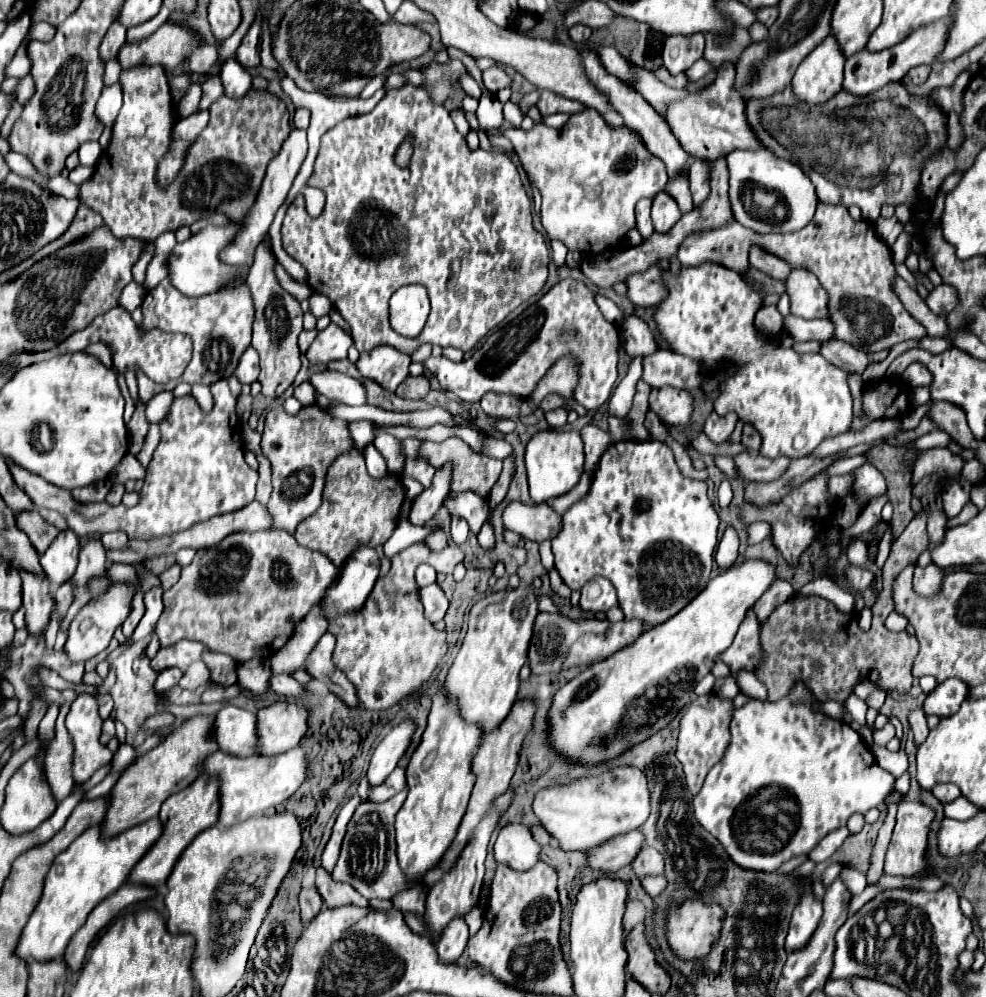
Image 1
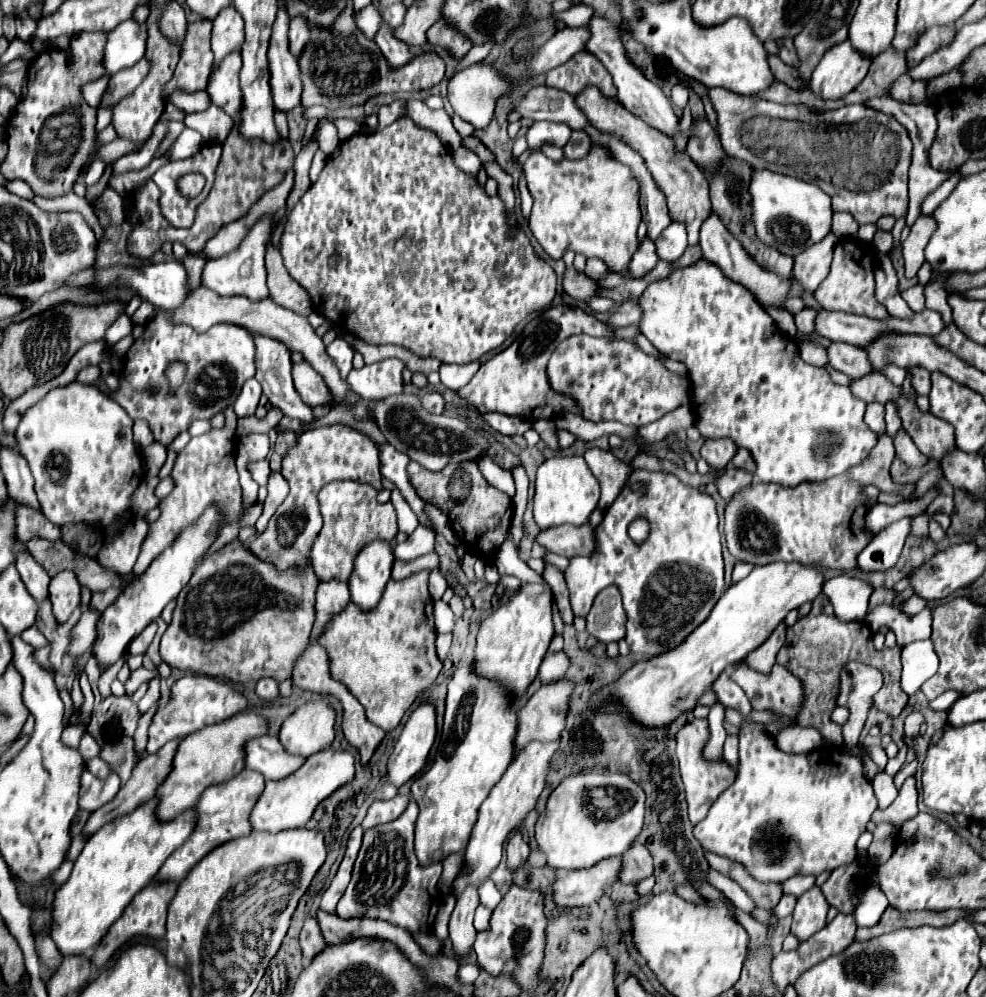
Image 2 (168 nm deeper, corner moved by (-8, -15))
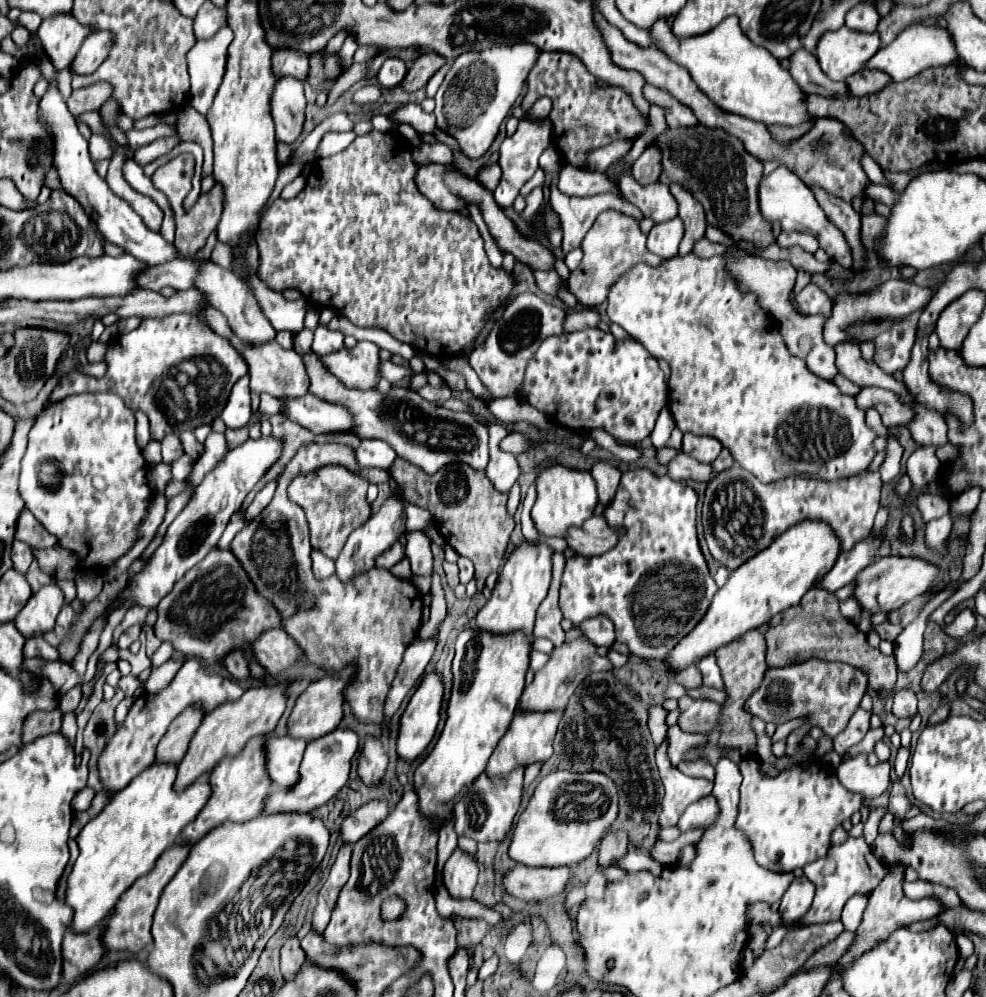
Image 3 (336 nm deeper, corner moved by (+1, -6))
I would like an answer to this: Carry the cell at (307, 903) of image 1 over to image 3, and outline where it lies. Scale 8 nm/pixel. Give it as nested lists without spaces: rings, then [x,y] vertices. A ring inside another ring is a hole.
[[[296,935],[288,937],[288,941],[282,945],[282,957],[280,957],[280,969],[284,979],[292,979],[300,967],[306,961],[306,953],[300,947],[300,939]]]

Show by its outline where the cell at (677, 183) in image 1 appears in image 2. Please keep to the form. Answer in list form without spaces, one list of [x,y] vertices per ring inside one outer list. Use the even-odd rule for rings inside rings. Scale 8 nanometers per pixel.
[[[585,88],[575,98],[575,102],[595,128],[599,128],[601,132],[615,132],[621,140],[631,144],[643,156],[645,166],[653,174],[657,186],[667,196],[667,206],[669,206],[671,218],[677,220],[677,222],[683,222],[687,226],[689,246],[695,246],[699,242],[701,224],[711,214],[709,186],[707,186],[707,180],[705,180],[703,172],[699,170],[699,166],[687,154],[677,154],[675,144],[669,136],[663,136],[659,130],[655,130],[655,128],[647,126],[643,120],[631,116],[631,112],[627,112],[627,108],[623,108],[621,104],[607,100],[597,88]]]

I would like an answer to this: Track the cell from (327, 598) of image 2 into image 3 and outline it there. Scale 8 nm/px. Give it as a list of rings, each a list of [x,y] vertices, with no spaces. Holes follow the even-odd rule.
[[[312,551],[312,561],[314,561],[314,575],[318,579],[328,579],[336,573],[336,567],[334,567],[334,561],[328,559],[326,555],[322,555],[320,551]]]

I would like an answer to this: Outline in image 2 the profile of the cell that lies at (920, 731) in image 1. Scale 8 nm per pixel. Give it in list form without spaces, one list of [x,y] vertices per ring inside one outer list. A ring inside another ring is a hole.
[[[911,712],[907,718],[905,718],[905,736],[907,738],[915,738],[919,734],[919,728],[923,724],[923,716],[919,712]]]

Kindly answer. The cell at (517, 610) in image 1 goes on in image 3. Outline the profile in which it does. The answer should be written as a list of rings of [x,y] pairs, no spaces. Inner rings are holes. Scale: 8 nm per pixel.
[[[524,541],[516,551],[512,551],[500,569],[500,577],[492,591],[492,597],[476,615],[476,627],[492,635],[508,635],[512,631],[520,631],[532,637],[536,611],[550,587],[550,555],[552,551],[546,545],[542,545],[542,541],[538,545],[530,545]]]

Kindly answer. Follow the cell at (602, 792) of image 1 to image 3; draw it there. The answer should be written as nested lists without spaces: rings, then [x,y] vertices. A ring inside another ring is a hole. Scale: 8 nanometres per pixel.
[[[552,771],[538,783],[528,807],[518,819],[510,857],[530,867],[578,865],[596,849],[600,837],[616,821],[618,797],[618,785],[602,771]]]

